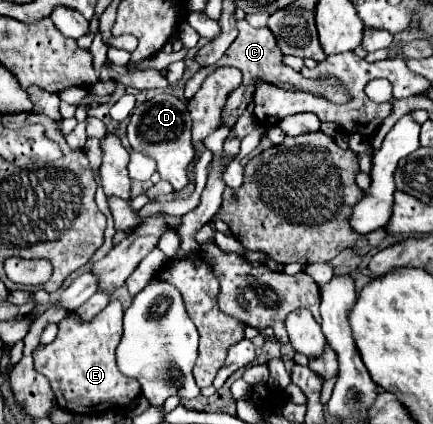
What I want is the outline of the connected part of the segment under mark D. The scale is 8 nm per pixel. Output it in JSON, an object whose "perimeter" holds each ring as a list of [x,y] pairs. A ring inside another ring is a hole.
{"perimeter":[[[160,92],[160,94],[154,94],[150,100],[142,102],[140,106],[136,106],[134,112],[130,114],[128,142],[132,150],[156,162],[156,172],[162,176],[162,180],[170,182],[174,190],[182,190],[188,184],[186,166],[194,158],[190,130],[192,130],[192,118],[190,118],[186,100],[170,92]]]}

